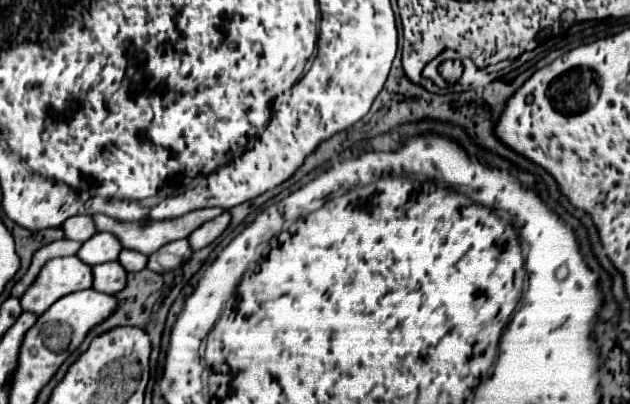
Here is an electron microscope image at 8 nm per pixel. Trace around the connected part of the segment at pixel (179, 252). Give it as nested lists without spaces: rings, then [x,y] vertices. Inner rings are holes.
[[[185,239],[179,241],[171,241],[167,245],[163,245],[161,249],[157,249],[155,253],[151,253],[147,257],[147,269],[155,271],[155,273],[167,273],[177,269],[183,261],[187,261],[191,257],[191,249],[187,245]]]

